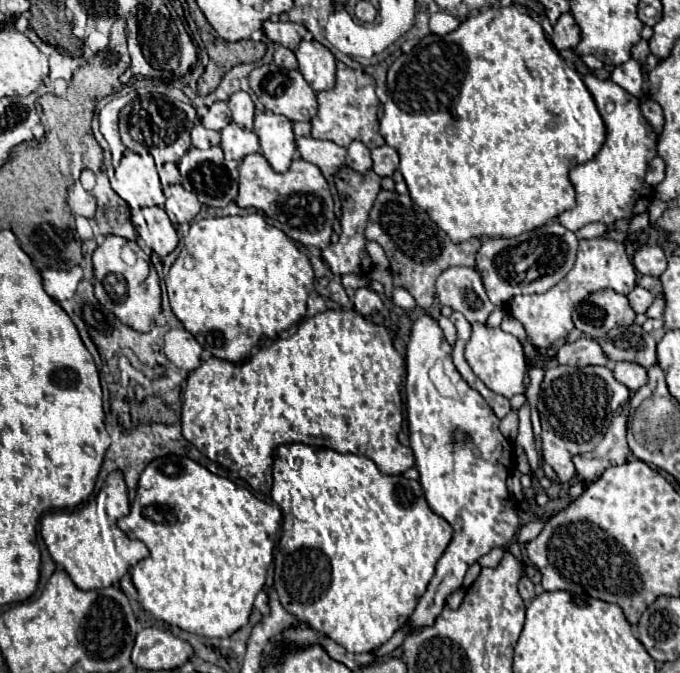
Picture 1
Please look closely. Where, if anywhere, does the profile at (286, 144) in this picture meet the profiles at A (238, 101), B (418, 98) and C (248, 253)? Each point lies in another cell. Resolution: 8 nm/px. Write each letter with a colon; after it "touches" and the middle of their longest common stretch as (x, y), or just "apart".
A: touches (253, 119)
B: apart
C: apart

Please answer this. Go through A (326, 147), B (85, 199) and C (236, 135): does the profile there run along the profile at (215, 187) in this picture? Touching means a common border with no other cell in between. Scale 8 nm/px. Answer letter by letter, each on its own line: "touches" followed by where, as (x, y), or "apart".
A: apart
B: apart
C: touches (226, 157)

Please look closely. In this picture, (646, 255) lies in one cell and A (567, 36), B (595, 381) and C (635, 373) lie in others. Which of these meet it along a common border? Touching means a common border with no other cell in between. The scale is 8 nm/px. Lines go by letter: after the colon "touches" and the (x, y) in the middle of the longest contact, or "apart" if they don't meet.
A: apart
B: apart
C: apart

